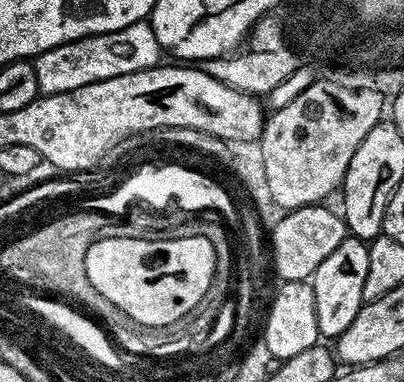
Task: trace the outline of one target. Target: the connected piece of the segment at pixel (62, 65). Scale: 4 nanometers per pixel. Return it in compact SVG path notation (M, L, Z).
M141 22L122 30L83 36L80 40L54 46L35 57L34 63L41 93L53 96L102 82L106 78L118 78L122 74L134 74L138 70L157 67L161 63L160 55L162 49L151 23Z

